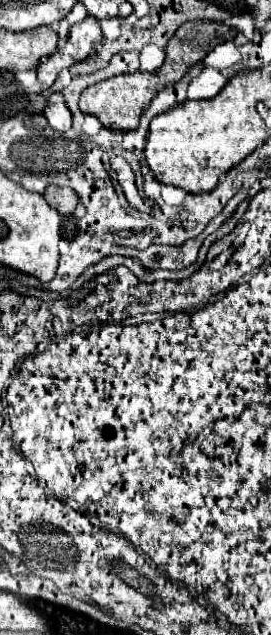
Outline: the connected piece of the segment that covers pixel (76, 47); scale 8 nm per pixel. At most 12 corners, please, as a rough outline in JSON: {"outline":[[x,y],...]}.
{"outline":[[92,17],[70,29],[66,47],[54,53],[56,69],[84,61],[102,43]]}

